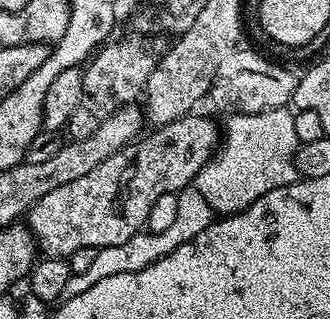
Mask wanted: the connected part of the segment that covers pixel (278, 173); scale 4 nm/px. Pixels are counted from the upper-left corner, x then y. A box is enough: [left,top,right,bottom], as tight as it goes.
[194,108,298,216]

